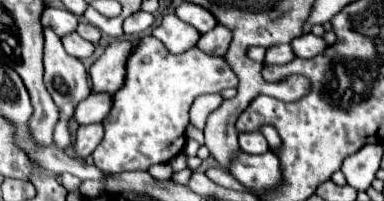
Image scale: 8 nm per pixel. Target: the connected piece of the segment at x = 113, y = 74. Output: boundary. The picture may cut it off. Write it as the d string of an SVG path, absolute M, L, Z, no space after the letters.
M116 41L106 47L100 59L94 61L90 67L90 79L92 79L92 93L114 93L118 87L122 87L124 81L124 65L126 57L130 55L130 49L134 47L132 41Z

